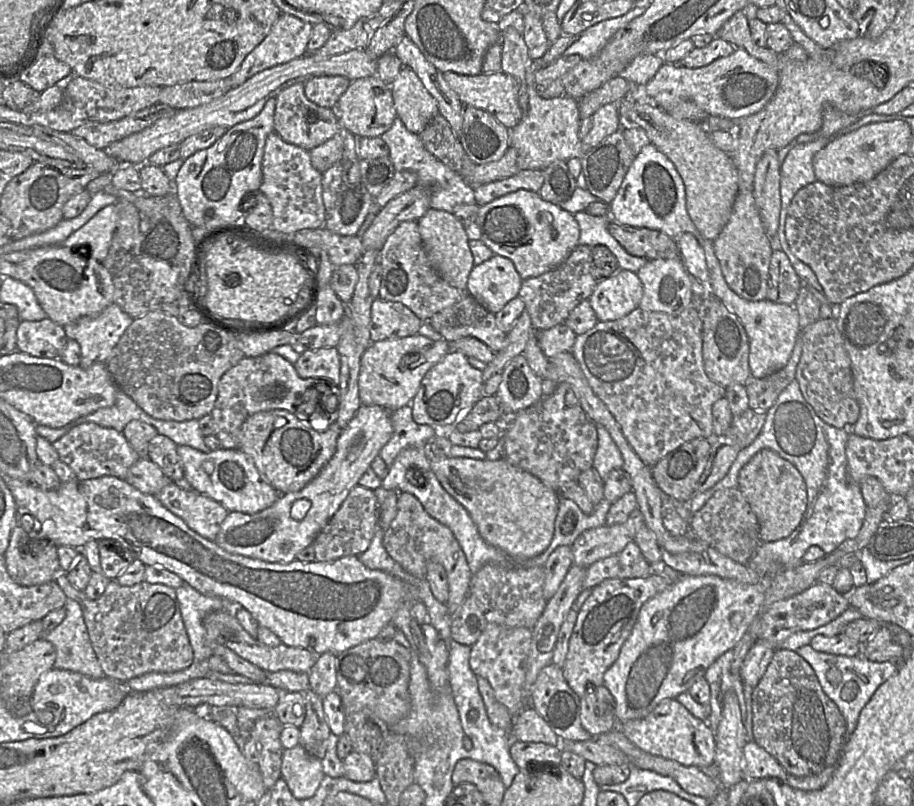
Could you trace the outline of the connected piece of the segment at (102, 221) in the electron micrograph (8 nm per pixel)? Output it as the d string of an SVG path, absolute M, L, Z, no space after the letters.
M110 204L99 210L87 223L72 233L60 245L53 246L66 248L88 246L91 258L102 262L108 255L117 223L117 204Z

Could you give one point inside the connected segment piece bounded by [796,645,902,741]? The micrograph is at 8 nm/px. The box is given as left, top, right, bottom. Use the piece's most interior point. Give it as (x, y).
(861, 677)

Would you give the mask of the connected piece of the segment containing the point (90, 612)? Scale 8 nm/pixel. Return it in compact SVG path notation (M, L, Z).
M65 573L54 581L68 599L80 605L92 648L107 678L127 682L151 672L177 672L194 662L174 588L146 581L121 586L110 580L101 597L90 600L69 583Z

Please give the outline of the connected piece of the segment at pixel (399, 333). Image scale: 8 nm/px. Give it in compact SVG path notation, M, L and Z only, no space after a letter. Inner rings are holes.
M376 298L371 306L370 340L404 338L418 334L423 321L400 302Z

